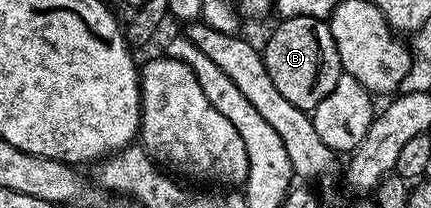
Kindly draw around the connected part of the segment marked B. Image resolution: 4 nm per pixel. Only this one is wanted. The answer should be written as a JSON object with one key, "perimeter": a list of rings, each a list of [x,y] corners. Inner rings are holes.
{"perimeter":[[[292,16],[277,24],[279,26],[271,32],[266,47],[262,46],[260,50],[268,76],[288,103],[302,111],[313,112],[320,100],[336,88],[336,80],[344,73],[340,52],[336,52],[336,40],[332,40],[330,23],[312,16]]]}

